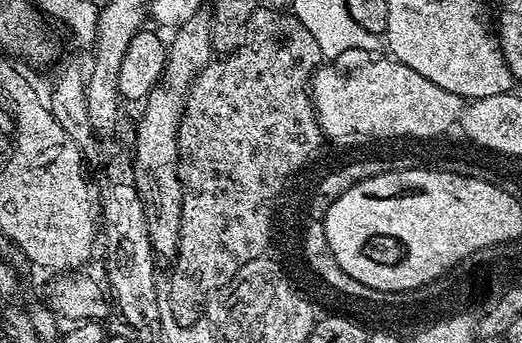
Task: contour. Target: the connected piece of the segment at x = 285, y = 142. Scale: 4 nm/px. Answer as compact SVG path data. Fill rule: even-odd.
M294 16L267 17L259 26L254 26L253 32L235 52L213 59L195 76L187 91L183 115L179 119L179 172L183 178L183 210L181 211L181 227L179 228L179 251L173 258L175 270L171 273L171 298L169 304L173 311L173 319L177 319L180 327L195 325L201 320L201 306L212 293L225 287L253 259L259 257L259 250L263 249L267 241L268 212L276 190L282 184L284 177L291 173L295 166L315 149L319 142L319 130L315 128L315 120L311 116L311 106L307 104L307 97L303 90L303 81L324 64L325 58L321 47L317 47L317 39L309 35L305 26L300 25Z

